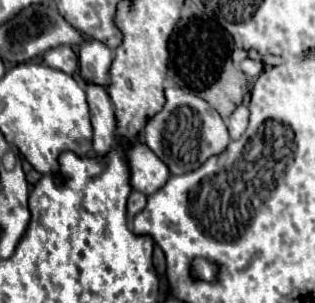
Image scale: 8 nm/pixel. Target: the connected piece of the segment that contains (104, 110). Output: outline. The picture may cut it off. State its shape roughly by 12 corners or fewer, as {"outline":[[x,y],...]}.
{"outline":[[87,86],[93,154],[115,144],[115,114],[103,86]]}

